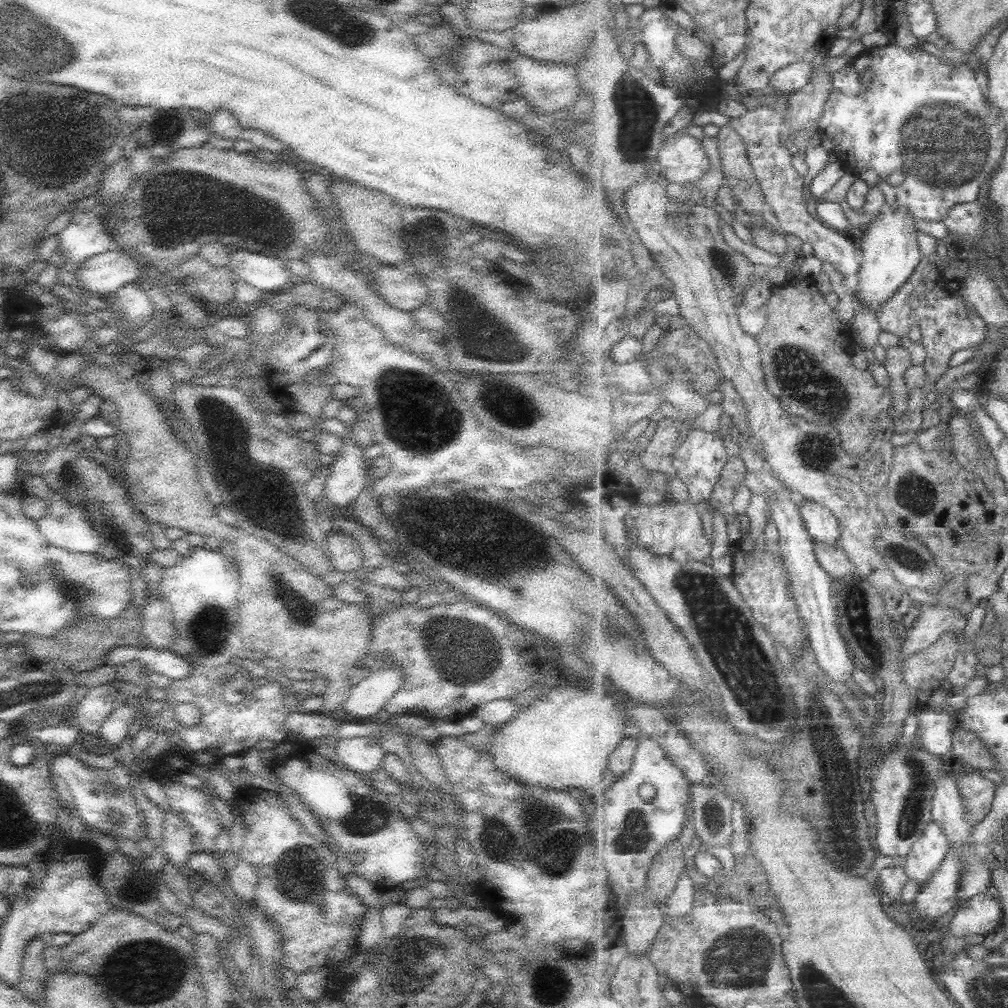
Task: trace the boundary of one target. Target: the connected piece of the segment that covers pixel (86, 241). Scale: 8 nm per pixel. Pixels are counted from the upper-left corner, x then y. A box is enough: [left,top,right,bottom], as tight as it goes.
[59,212,113,272]

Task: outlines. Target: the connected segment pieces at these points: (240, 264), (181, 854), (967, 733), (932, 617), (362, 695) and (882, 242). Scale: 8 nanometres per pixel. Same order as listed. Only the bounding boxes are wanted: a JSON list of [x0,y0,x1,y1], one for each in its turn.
[[229,250,295,295],[163,809,197,869],[950,728,999,771],[904,605,968,662],[343,667,405,720],[855,205,925,312]]

